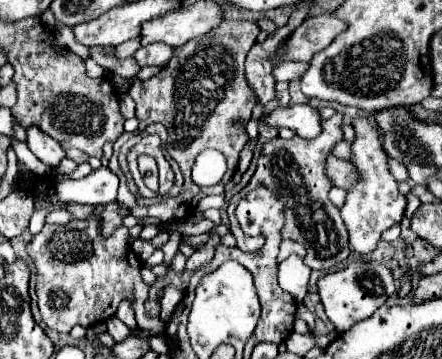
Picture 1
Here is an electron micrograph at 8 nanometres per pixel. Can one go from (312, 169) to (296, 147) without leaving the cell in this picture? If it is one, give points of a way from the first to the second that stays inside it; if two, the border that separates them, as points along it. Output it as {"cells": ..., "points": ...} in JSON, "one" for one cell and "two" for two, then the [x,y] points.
{"cells":"one","points":[[314,168]]}

